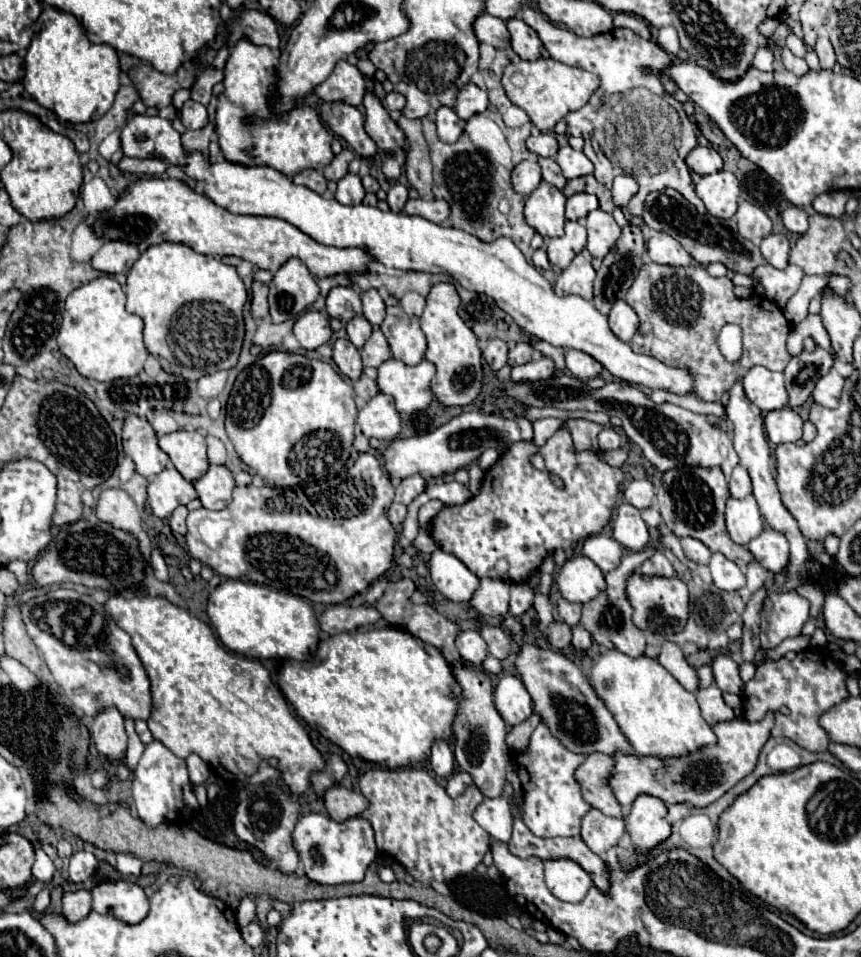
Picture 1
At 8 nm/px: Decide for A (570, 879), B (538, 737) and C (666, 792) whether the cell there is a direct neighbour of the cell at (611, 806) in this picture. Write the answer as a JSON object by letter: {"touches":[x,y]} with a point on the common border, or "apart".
{"A":"apart","B":{"touches":[580,785]},"C":{"touches":[611,785]}}

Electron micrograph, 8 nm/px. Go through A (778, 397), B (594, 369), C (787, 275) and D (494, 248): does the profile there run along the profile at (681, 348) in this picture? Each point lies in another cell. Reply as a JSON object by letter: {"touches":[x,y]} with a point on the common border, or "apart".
{"A":{"touches":[764,366]},"B":"apart","C":{"touches":[773,301]},"D":{"touches":[664,363]}}

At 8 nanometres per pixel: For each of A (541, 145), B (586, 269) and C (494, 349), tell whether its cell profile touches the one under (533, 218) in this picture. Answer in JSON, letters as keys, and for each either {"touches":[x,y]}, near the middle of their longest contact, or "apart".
{"A":"apart","B":"apart","C":"apart"}

